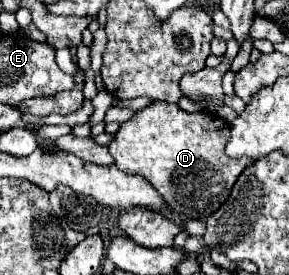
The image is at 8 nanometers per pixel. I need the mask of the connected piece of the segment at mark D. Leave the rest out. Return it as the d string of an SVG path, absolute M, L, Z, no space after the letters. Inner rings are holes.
M154 102L152 106L140 110L132 120L124 122L120 132L116 134L116 140L108 146L110 154L116 160L116 166L126 174L138 174L150 182L156 192L162 196L164 204L178 214L184 214L188 218L206 220L210 218L230 196L238 176L246 170L246 166L252 164L252 160L246 158L230 158L226 156L224 148L230 140L230 124L218 118L216 114L188 114L178 104L168 102Z

